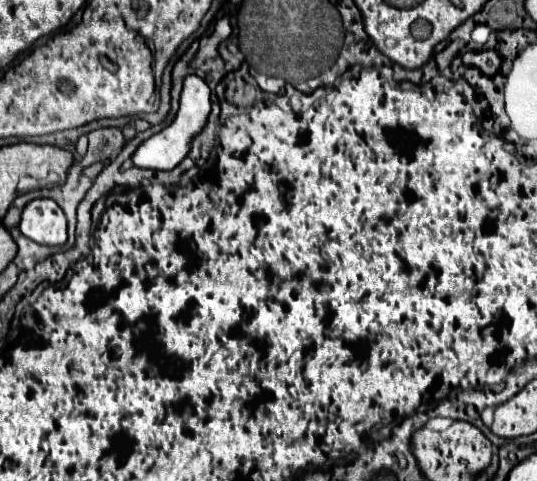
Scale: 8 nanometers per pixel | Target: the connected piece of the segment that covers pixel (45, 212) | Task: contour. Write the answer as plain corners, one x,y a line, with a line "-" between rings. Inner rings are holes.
47,198
29,202
23,208
21,224
23,236
45,246
63,246
67,242
67,220
61,208

